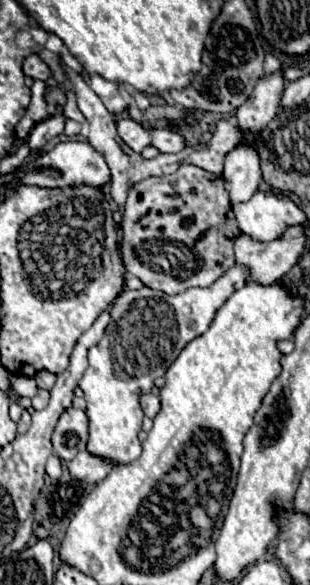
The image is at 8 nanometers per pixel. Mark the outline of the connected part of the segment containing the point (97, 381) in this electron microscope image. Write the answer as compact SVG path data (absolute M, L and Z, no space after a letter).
M235 264L209 288L189 288L175 296L141 288L125 290L117 298L115 306L111 308L113 320L109 322L103 340L89 350L89 368L79 382L79 388L85 392L87 400L85 412L89 418L89 454L107 458L113 464L129 464L141 454L137 434L141 430L143 410L139 406L139 396L151 392L153 380L167 372L185 344L209 328L215 312L237 288L243 288L247 280L249 268Z

